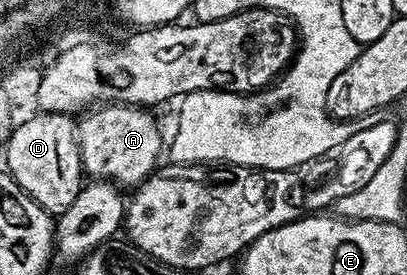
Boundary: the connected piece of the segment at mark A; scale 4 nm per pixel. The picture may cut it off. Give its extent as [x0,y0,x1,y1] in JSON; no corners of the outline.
[77,104,165,188]

